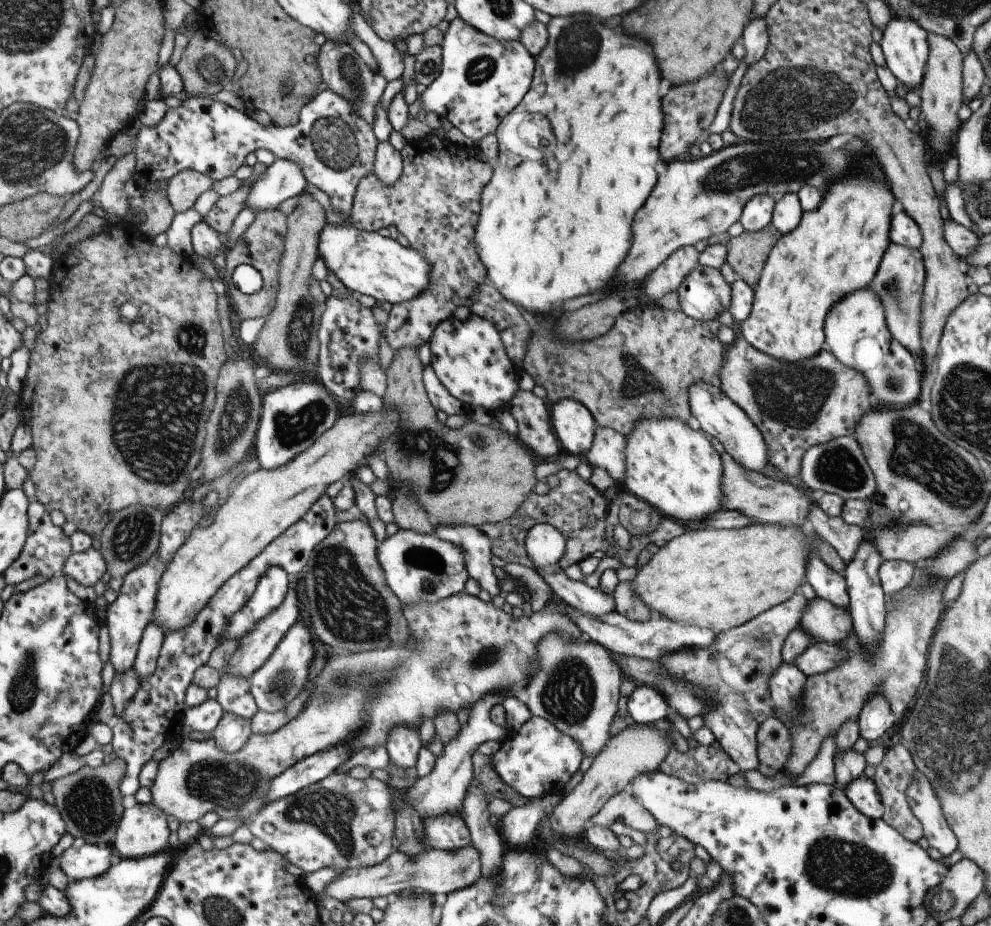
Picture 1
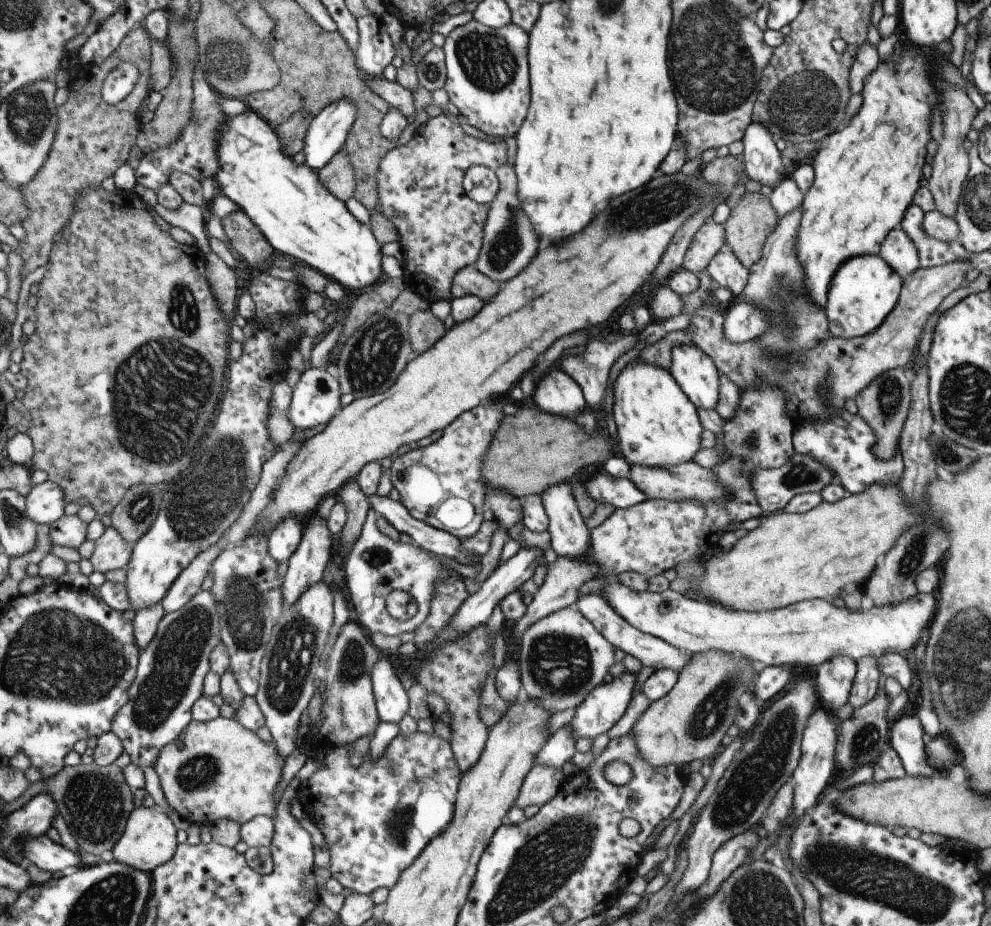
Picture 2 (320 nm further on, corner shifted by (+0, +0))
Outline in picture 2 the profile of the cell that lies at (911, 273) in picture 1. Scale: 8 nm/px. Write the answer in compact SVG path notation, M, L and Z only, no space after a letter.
M894 226L882 240L878 255L902 278L920 268L918 254L911 239L900 226Z

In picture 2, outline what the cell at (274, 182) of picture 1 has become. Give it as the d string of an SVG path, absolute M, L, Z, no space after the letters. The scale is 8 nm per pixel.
M342 98L327 103L311 119L302 144L304 163L318 171L344 145L356 117L356 104Z

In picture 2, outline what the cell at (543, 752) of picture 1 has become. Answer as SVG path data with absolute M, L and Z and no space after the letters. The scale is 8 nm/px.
M623 671L610 682L599 683L579 706L571 721L571 732L576 738L590 738L607 732L624 713L635 686L635 673Z

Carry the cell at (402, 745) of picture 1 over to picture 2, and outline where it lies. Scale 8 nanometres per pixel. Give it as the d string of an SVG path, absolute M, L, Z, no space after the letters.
M383 654L371 667L370 681L378 720L398 724L406 715L408 696L395 669Z

